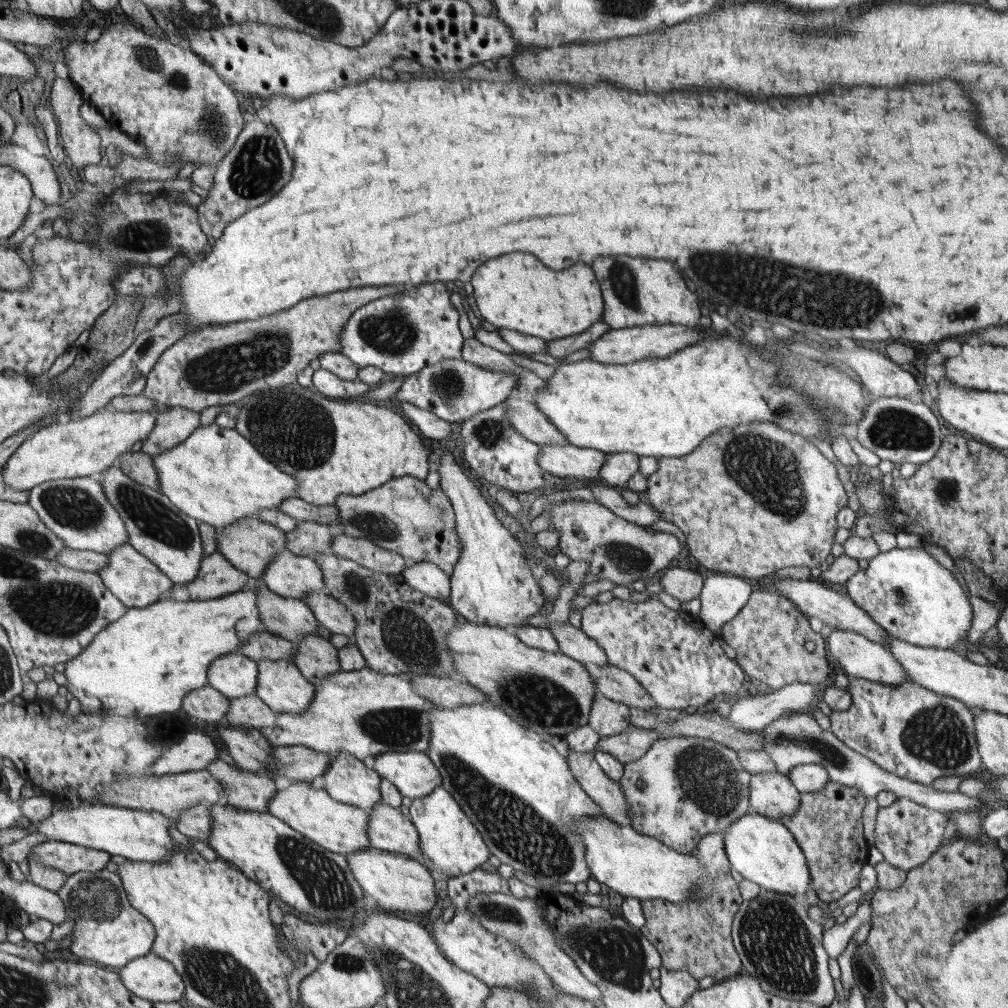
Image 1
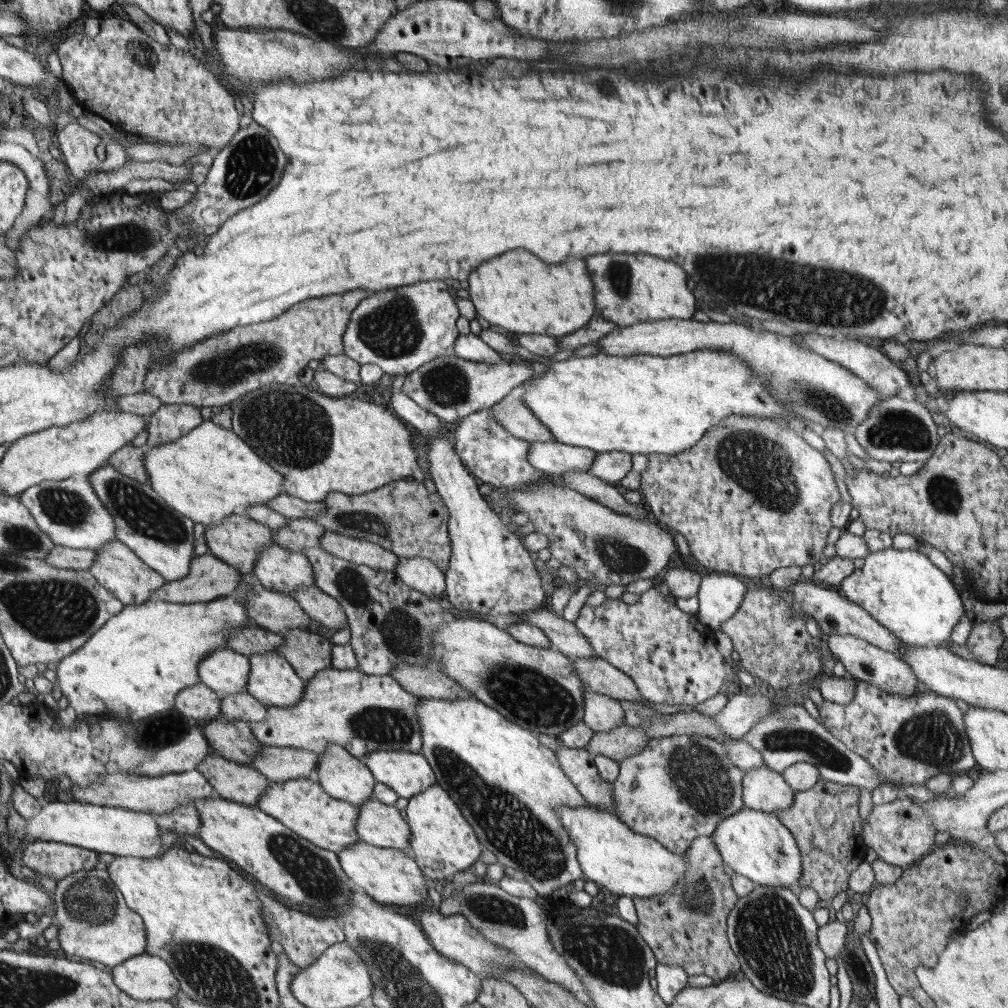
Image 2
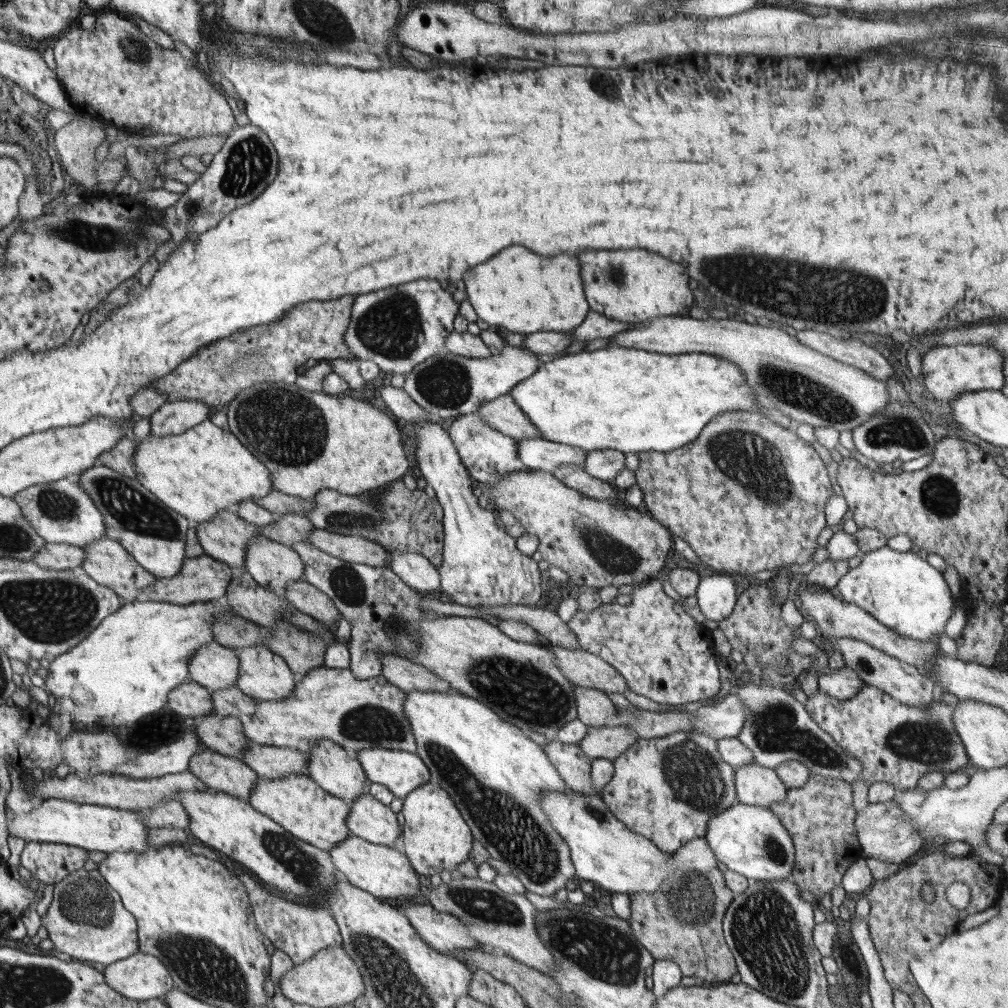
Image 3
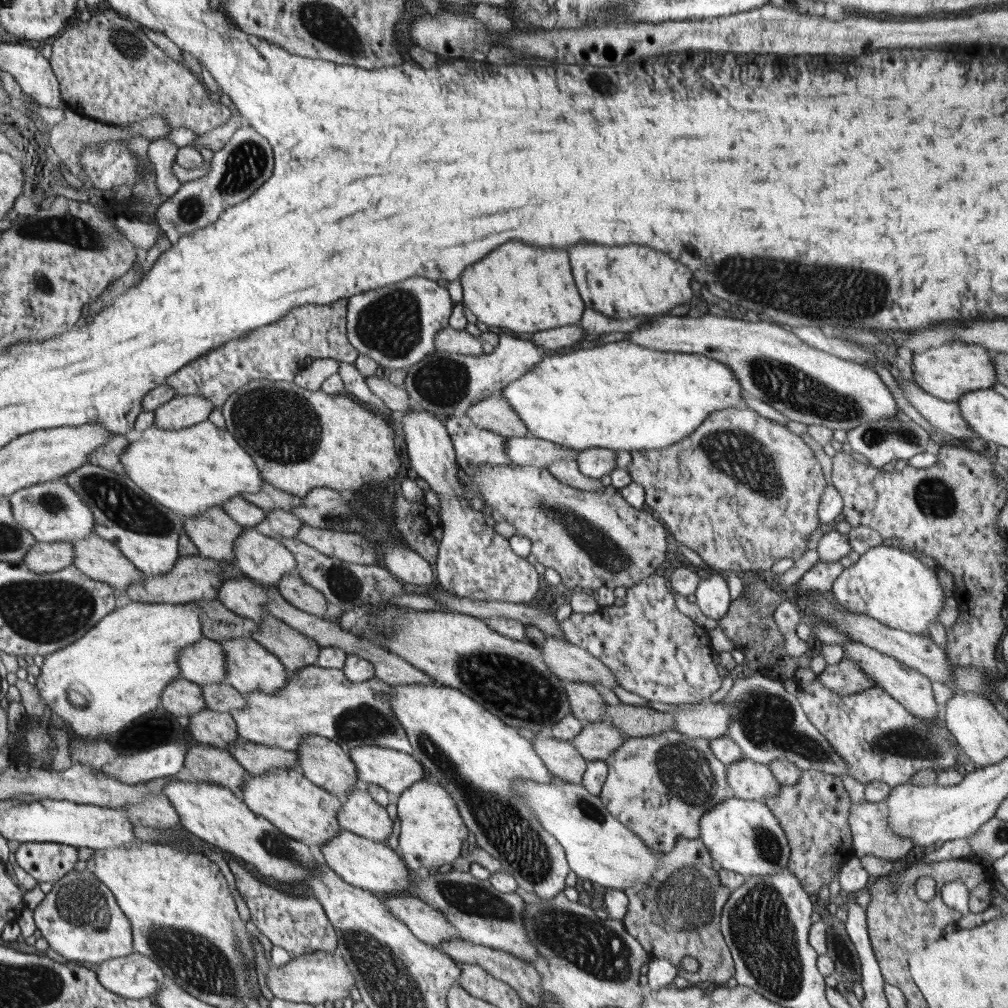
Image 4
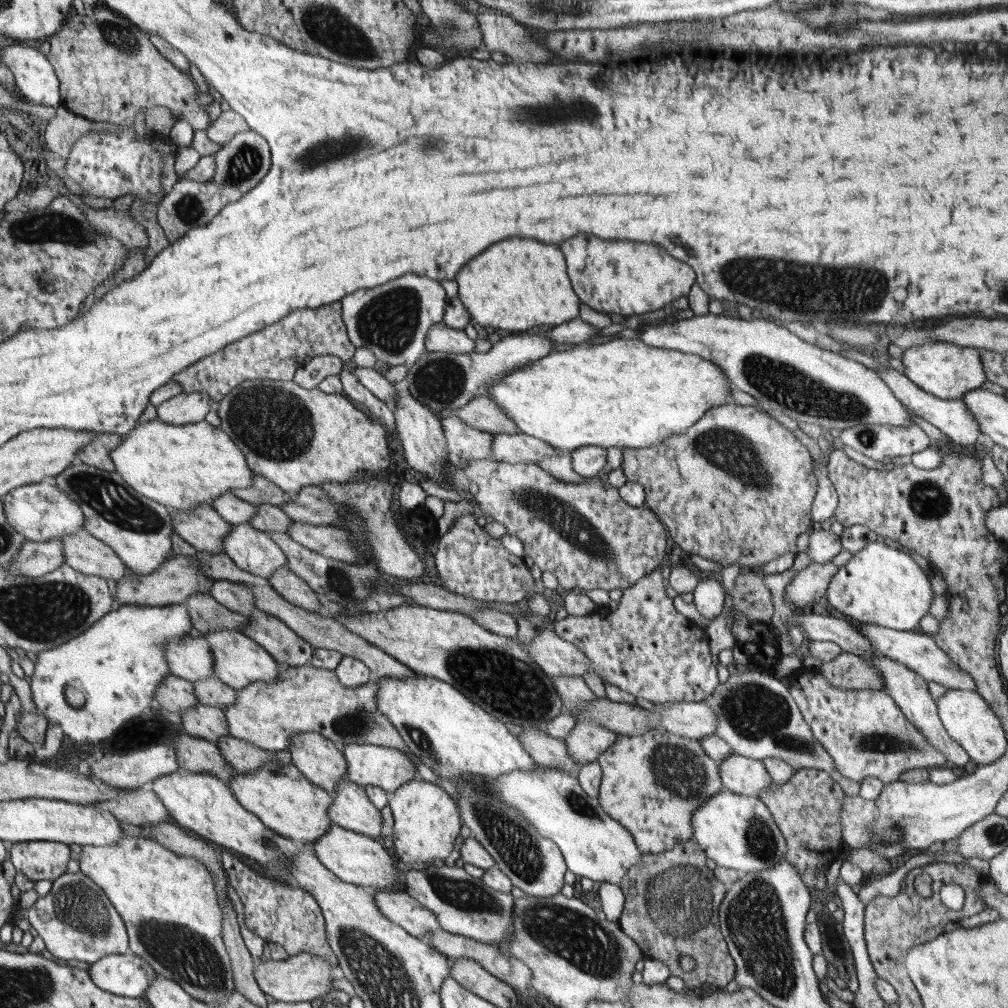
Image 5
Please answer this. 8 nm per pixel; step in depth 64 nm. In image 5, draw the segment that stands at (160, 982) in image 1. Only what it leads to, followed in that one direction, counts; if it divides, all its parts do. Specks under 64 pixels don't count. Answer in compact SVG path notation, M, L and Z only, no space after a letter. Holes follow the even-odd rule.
M131 952L123 956L107 956L93 964L87 974L101 990L133 1000L143 998L155 980L155 968Z

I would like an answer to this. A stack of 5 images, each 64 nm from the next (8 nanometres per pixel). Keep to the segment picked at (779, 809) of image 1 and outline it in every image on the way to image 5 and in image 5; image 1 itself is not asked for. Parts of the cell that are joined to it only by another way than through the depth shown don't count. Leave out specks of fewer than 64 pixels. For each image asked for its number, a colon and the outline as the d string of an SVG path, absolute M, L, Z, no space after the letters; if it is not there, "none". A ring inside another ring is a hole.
2: M769 768L747 770L743 776L743 804L751 810L775 814L777 810L791 808L795 790L783 780L783 774Z
3: M747 764L735 768L735 792L741 804L769 808L773 802L785 802L787 786L781 782L775 770L759 764Z
4: M745 758L727 766L727 784L733 798L757 800L761 804L771 796L779 796L781 788L769 766Z
5: M737 754L719 760L719 774L723 788L741 796L757 796L773 784L761 760L743 758Z

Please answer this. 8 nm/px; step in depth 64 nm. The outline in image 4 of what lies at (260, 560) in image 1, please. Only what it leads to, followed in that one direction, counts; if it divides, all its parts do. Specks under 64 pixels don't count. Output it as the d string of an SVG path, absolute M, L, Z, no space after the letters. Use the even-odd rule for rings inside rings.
M209 508L195 518L181 518L189 540L197 546L199 558L211 558L215 562L227 560L235 564L235 540L241 536L243 526L233 522L223 508Z

